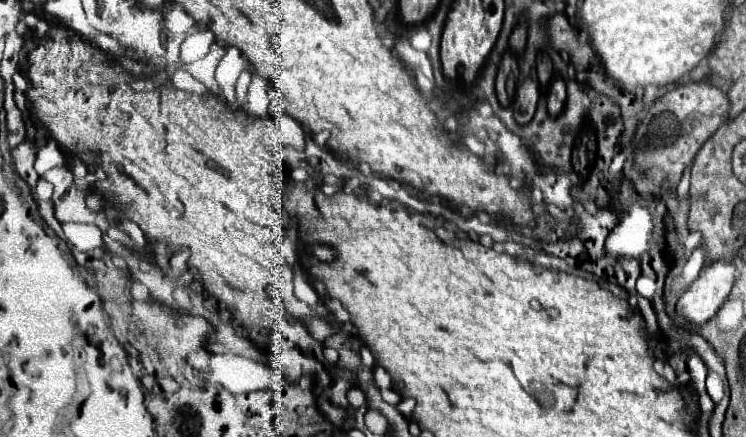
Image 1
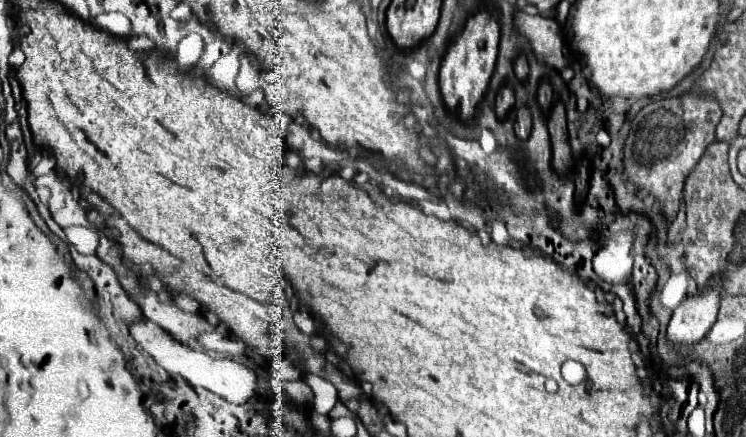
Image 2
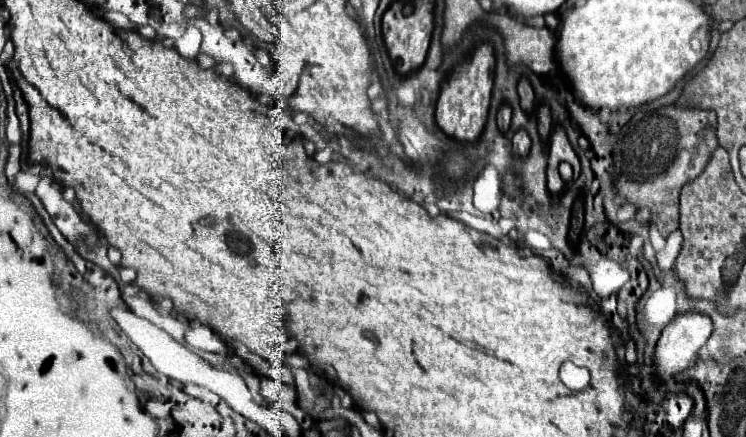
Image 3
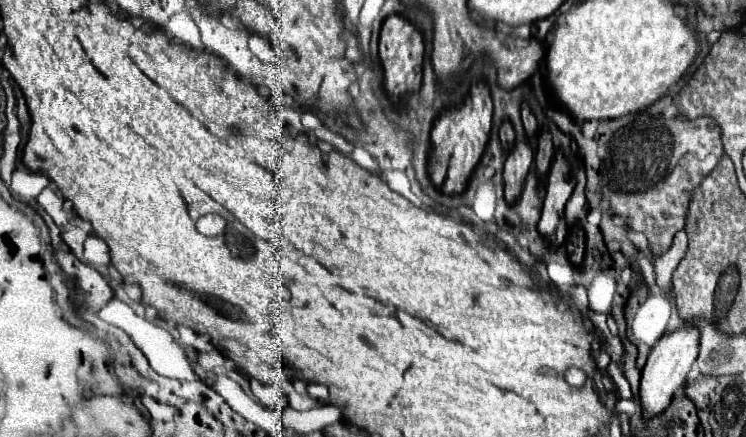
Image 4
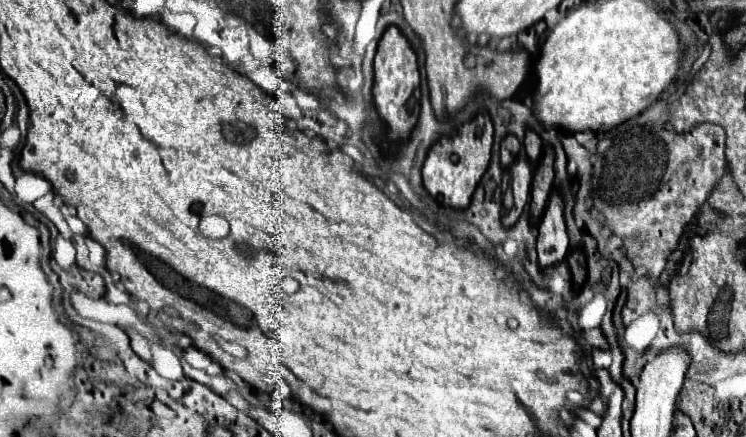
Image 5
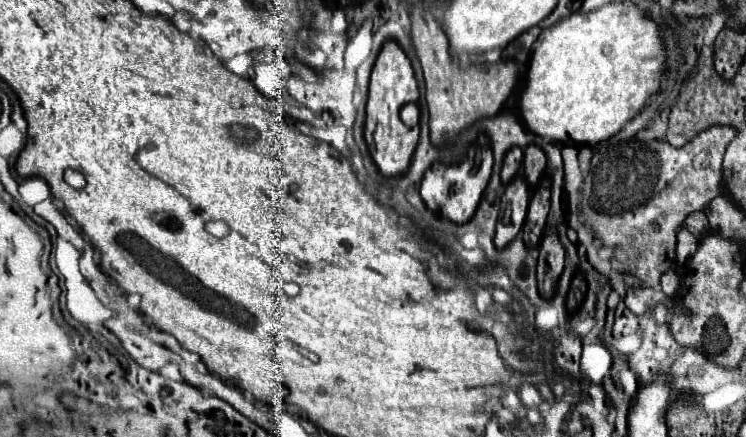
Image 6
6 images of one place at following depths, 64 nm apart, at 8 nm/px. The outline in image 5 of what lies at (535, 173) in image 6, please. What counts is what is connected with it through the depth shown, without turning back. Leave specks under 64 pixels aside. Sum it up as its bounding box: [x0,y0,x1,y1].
[524,128,542,164]

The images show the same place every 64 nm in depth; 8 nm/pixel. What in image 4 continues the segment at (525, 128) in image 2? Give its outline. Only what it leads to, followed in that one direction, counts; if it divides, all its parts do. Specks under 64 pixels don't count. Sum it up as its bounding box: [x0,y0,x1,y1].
[504,140,534,202]

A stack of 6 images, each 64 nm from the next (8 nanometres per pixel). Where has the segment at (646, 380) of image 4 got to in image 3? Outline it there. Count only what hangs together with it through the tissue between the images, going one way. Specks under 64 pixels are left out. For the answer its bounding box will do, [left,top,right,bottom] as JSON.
[654,310,712,382]

